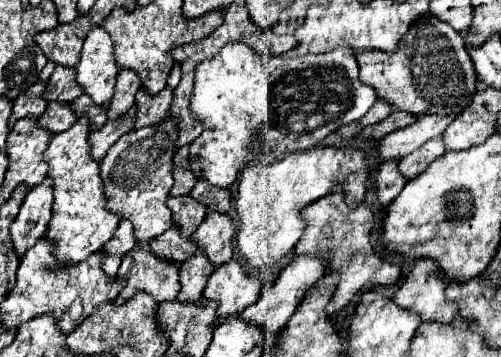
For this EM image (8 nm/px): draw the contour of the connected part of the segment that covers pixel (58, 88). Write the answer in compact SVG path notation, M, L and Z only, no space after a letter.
M55 68L47 82L45 96L47 100L59 100L59 102L73 102L77 96L81 96L81 88L77 88L75 68Z

